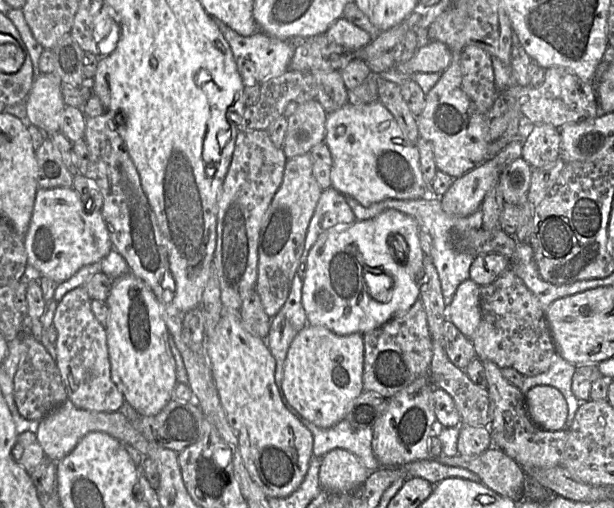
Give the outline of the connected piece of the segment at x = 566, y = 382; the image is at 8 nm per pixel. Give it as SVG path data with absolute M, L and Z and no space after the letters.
M555 354L552 364L546 372L535 376L526 376L524 378L520 391L526 395L526 393L535 386L549 385L557 388L564 395L568 405L568 418L565 428L570 428L575 414L581 405L581 401L572 391L572 381L575 370L576 365Z

